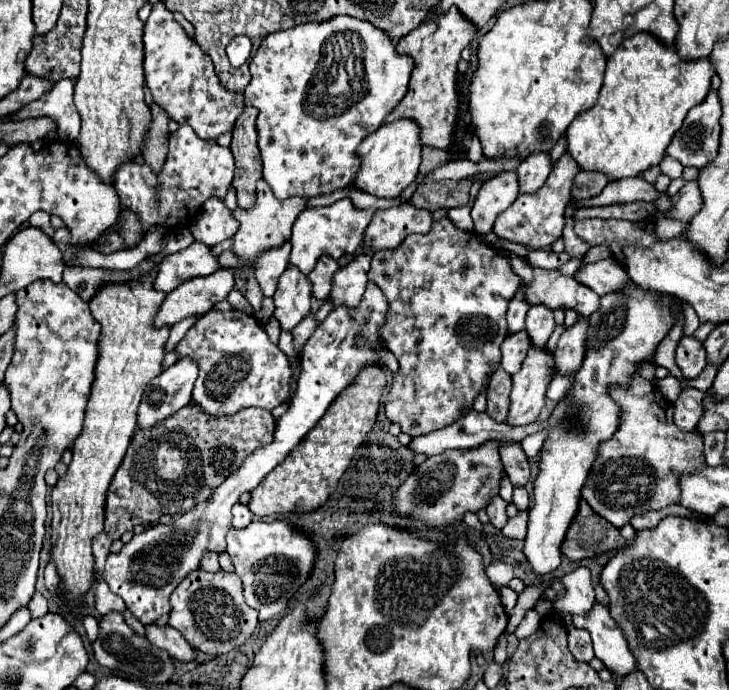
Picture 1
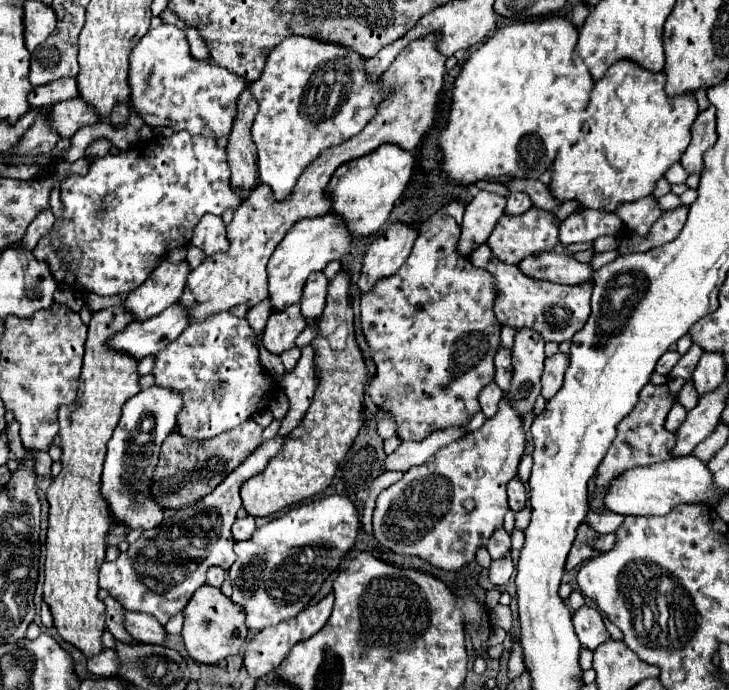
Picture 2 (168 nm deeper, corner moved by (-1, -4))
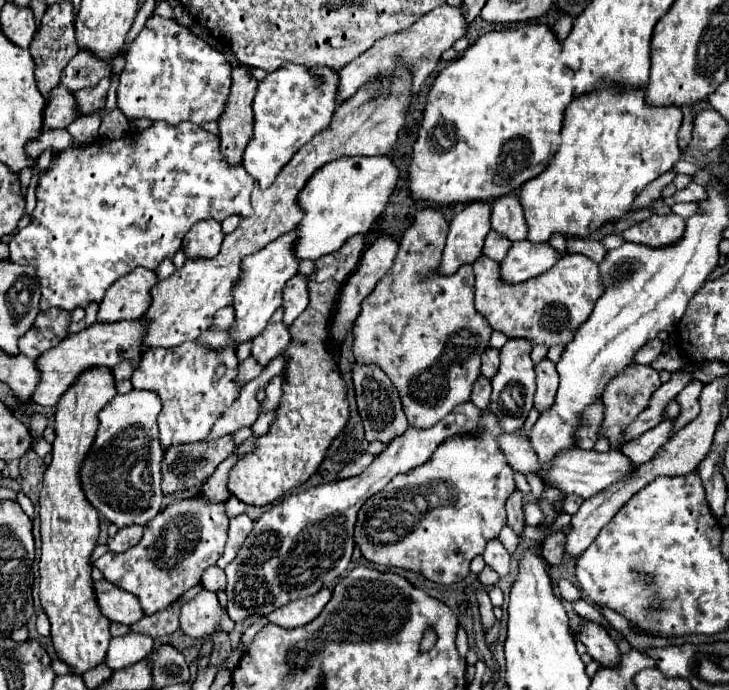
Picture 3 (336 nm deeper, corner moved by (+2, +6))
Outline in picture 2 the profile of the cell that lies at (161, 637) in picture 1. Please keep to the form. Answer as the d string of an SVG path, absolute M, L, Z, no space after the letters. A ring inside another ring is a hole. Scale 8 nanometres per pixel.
M125 612L125 628L135 640L145 644L165 644L167 640L165 628L151 614Z

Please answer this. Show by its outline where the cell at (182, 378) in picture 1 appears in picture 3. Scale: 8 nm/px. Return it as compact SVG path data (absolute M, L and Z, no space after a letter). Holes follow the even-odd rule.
M132 390L116 396L98 414L98 430L88 456L80 466L80 486L88 502L118 528L148 524L162 506L160 462L164 450L156 438L156 414L160 398L148 390Z

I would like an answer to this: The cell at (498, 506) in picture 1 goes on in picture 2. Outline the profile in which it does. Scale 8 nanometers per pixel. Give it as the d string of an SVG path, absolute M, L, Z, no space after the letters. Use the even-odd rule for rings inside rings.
M497 528L495 534L489 538L489 544L487 544L487 550L491 554L491 558L499 558L503 556L503 552L507 552L511 548L511 538L507 534L505 528Z

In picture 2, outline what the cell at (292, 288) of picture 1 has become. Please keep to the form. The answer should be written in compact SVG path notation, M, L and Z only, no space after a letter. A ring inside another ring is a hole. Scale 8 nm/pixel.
M299 302L287 306L285 310L273 310L265 326L263 346L273 354L281 354L295 346L295 340L305 326L307 322L301 314Z

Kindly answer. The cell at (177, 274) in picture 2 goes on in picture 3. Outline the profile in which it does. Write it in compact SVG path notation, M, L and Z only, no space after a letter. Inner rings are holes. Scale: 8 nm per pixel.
M136 268L132 274L114 282L98 308L98 322L138 320L148 308L148 290L156 282L156 272L144 268Z

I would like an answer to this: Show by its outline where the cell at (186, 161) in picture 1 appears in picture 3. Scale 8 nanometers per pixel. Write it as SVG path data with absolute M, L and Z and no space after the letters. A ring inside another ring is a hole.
M154 122L148 130L144 132L128 132L124 138L120 140L102 140L96 138L90 144L78 146L78 148L66 148L56 152L54 162L48 166L48 170L38 178L38 188L36 188L36 208L32 212L32 220L26 228L22 228L18 234L14 234L8 242L10 248L10 262L14 264L26 264L26 266L34 266L36 268L36 276L40 280L40 312L46 312L50 308L60 308L66 312L72 312L74 308L88 308L88 304L102 302L104 292L108 290L108 286L112 282L116 282L118 278L122 278L124 274L132 272L134 268L142 266L148 270L156 270L156 266L164 260L164 258L174 258L174 254L180 250L182 238L186 236L186 232L200 220L216 220L222 222L228 216L240 216L246 218L248 214L252 214L252 208L248 206L248 198L250 198L250 190L254 186L254 180L246 174L246 170L242 166L230 166L228 160L222 156L220 152L220 142L216 134L210 134L206 130L202 130L198 124L194 122L180 122L176 126L170 126L166 122Z

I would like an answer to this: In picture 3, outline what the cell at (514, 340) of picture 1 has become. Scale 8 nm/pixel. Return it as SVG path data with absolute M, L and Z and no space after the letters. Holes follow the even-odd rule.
M486 348L486 352L482 354L482 366L480 366L480 374L482 376L486 376L486 378L492 378L494 374L496 374L496 370L498 370L498 350L494 350L494 348Z

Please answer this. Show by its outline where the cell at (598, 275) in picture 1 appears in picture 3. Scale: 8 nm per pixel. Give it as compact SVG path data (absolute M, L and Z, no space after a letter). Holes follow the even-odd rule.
M526 240L512 242L508 254L500 262L500 278L502 282L524 282L538 274L544 274L548 268L552 268L560 256L550 244L544 246L532 246Z

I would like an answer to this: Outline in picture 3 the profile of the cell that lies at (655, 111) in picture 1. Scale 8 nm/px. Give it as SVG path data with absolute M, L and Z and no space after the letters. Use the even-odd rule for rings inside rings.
M602 86L598 88L596 92L592 94L584 94L580 98L574 98L568 106L568 110L564 112L564 122L562 122L562 130L560 130L560 146L552 158L552 162L548 164L548 170L544 170L544 174L538 174L536 178L532 178L532 182L526 182L522 188L520 188L520 194L518 194L518 200L524 208L524 218L526 218L526 224L528 224L528 242L532 244L542 244L542 242L548 242L554 234L562 234L564 238L574 238L574 236L586 236L586 232L596 232L600 226L608 224L610 220L618 220L618 216L624 216L626 212L632 210L632 202L634 198L652 182L656 180L660 174L668 172L676 160L680 158L680 150L678 150L678 130L680 130L680 124L682 124L682 110L680 108L652 108L644 102L644 90L630 90L630 92L618 92L610 86Z

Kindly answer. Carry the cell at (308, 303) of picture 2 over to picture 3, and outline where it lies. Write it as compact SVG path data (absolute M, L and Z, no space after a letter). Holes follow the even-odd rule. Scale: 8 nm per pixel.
M296 274L284 286L284 296L282 296L282 306L280 306L284 310L282 322L290 326L298 318L298 314L306 310L306 306L308 306L308 278Z

